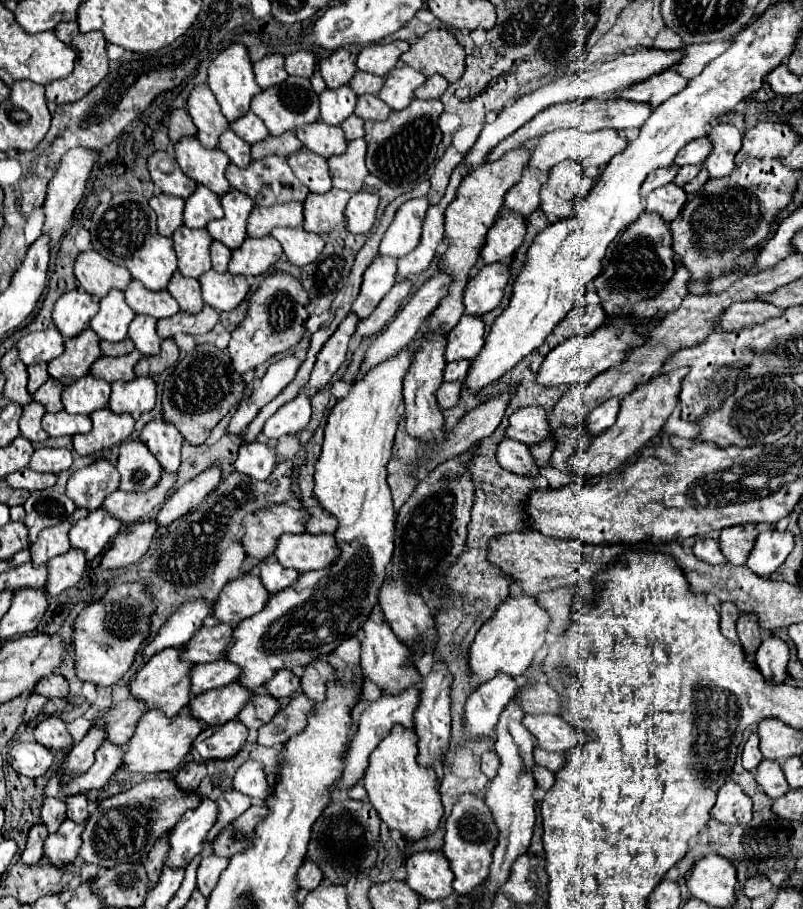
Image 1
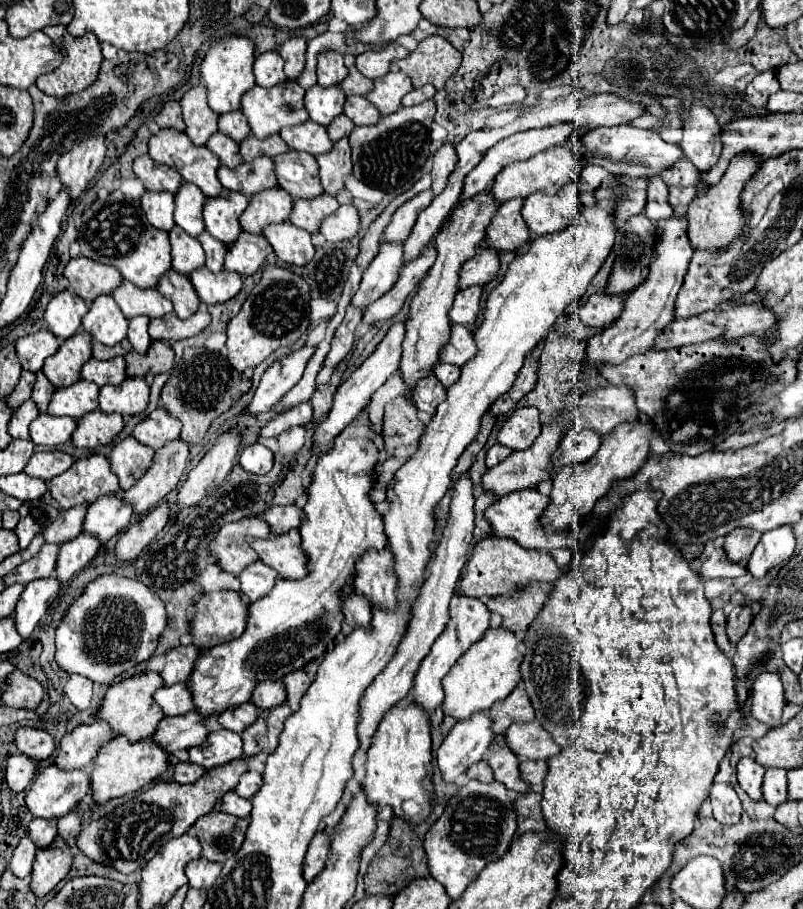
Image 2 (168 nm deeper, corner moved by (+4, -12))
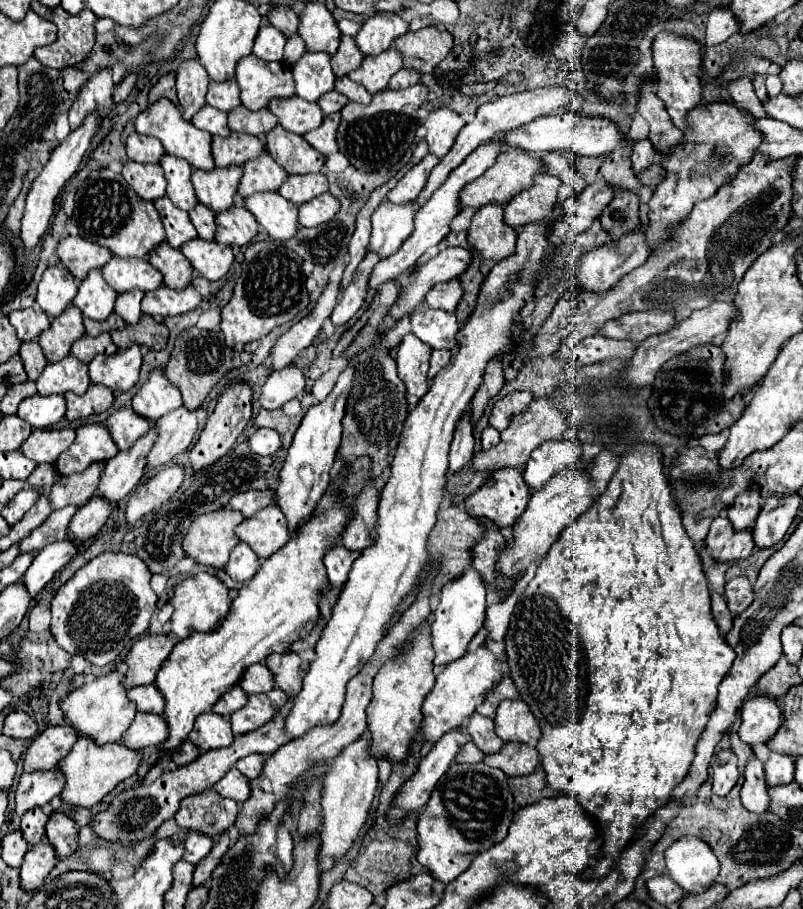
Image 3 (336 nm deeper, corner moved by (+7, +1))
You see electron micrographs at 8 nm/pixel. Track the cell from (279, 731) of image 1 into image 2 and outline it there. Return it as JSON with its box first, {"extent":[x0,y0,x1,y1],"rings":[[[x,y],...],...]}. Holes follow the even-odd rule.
{"extent":[241,705,293,755],"rings":[[[287,705],[265,709],[259,715],[259,719],[255,721],[255,725],[251,725],[249,729],[245,729],[241,733],[243,753],[245,755],[257,755],[257,753],[269,755],[269,753],[273,753],[273,749],[277,749],[279,735],[283,733],[283,725],[291,713],[293,711]]]}

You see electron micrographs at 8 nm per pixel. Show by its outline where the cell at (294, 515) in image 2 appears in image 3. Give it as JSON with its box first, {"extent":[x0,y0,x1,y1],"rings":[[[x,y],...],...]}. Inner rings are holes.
{"extent":[228,490,274,518],"rings":[[[248,490],[248,492],[232,496],[232,500],[228,502],[228,508],[242,512],[242,516],[248,518],[248,516],[254,516],[260,508],[266,508],[270,504],[274,504],[272,490]]]}

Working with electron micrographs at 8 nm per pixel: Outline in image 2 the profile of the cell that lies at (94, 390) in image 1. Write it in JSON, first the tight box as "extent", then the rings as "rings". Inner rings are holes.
{"extent":[49,379,99,419],"rings":[[[79,379],[67,389],[57,389],[55,397],[49,403],[49,415],[55,417],[73,417],[79,419],[85,413],[91,413],[99,407],[99,387]]]}

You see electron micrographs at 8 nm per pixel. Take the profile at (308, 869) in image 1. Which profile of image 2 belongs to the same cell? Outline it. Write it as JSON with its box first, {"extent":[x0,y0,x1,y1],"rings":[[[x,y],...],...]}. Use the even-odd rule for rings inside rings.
{"extent":[303,831,329,883],"rings":[[[319,831],[307,851],[307,857],[303,861],[303,877],[307,883],[311,883],[323,869],[325,869],[325,861],[329,855],[329,841],[327,835],[323,831]]]}

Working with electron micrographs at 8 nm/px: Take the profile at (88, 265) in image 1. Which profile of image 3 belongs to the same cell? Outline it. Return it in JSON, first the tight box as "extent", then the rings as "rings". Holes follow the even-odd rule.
{"extent":[58,236,110,280],"rings":[[[66,236],[58,242],[58,256],[64,266],[78,278],[84,280],[92,268],[102,268],[110,258],[110,250],[80,236]]]}

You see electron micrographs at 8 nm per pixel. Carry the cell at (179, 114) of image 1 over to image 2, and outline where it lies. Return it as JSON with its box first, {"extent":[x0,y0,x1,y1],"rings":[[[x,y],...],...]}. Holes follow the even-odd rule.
{"extent":[155,101,185,131],"rings":[[[171,101],[163,107],[163,111],[155,117],[155,123],[159,125],[159,129],[177,129],[177,131],[185,131],[185,123],[183,123],[183,115],[181,115],[181,107],[179,103]]]}

